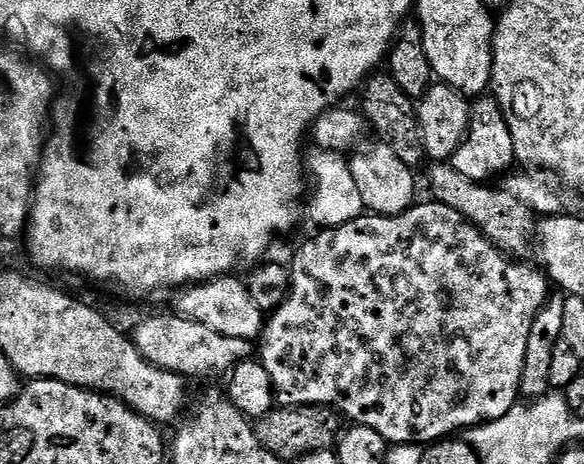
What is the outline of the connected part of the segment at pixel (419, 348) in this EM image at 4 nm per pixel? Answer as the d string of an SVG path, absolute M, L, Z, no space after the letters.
M423 202L417 203L415 206L406 209L400 216L362 214L357 220L351 220L337 228L326 228L317 231L317 233L317 236L314 237L313 240L306 241L305 244L297 250L296 257L293 258L292 264L290 263L291 288L288 291L288 296L285 298L285 301L278 306L276 312L271 313L271 315L267 317L263 333L258 341L258 359L260 363L263 364L266 374L270 374L272 388L276 392L277 405L285 408L301 408L302 406L318 406L319 404L331 406L342 414L345 421L352 420L348 422L351 422L353 425L361 424L370 430L378 430L378 434L382 434L382 438L386 438L389 445L419 444L421 446L428 446L433 442L439 442L451 437L453 434L460 434L467 429L475 428L481 424L487 424L490 420L502 418L502 414L506 414L517 404L522 396L520 393L520 383L522 382L522 368L523 362L526 359L526 344L527 338L530 335L531 323L534 322L535 316L540 312L550 297L550 290L548 290L548 288L550 289L550 281L539 267L536 267L537 269L531 268L528 264L522 264L526 262L521 262L516 258L509 258L497 249L462 213L452 209L450 206L435 202L428 202L428 204L423 204Z

